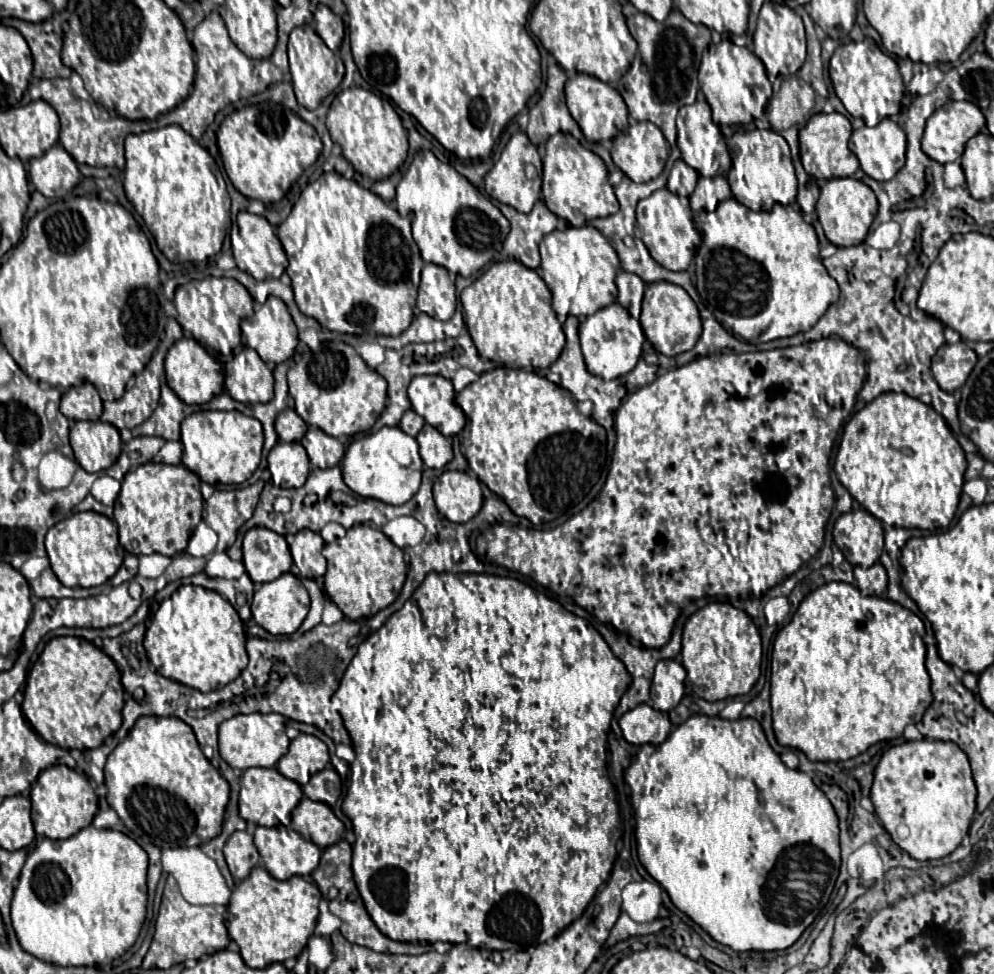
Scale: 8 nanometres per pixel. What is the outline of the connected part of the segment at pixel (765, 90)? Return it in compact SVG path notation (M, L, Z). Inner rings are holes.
M727 38L719 44L711 44L703 52L699 66L699 88L713 110L715 124L749 124L751 120L763 116L771 98L771 82L767 80L763 62L753 52L735 46Z

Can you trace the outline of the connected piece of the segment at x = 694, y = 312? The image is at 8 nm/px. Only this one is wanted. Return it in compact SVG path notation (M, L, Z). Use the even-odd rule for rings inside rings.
M653 282L645 286L643 312L639 318L647 340L663 356L677 356L691 350L701 336L701 318L691 296L677 284L671 282Z

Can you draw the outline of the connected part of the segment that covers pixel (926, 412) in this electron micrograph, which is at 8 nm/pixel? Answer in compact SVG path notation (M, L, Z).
M895 392L881 394L863 410L853 414L843 428L843 438L833 464L839 482L877 520L889 526L919 528L929 532L945 532L949 528L959 504L965 468L965 452L953 438L945 418L921 400Z

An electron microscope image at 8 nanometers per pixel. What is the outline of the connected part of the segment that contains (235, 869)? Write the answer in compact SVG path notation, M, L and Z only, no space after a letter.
M247 832L231 834L231 838L227 840L223 852L225 852L225 860L229 864L231 876L237 882L247 878L251 868L255 868L259 864L259 852L253 844L253 836L247 834Z

